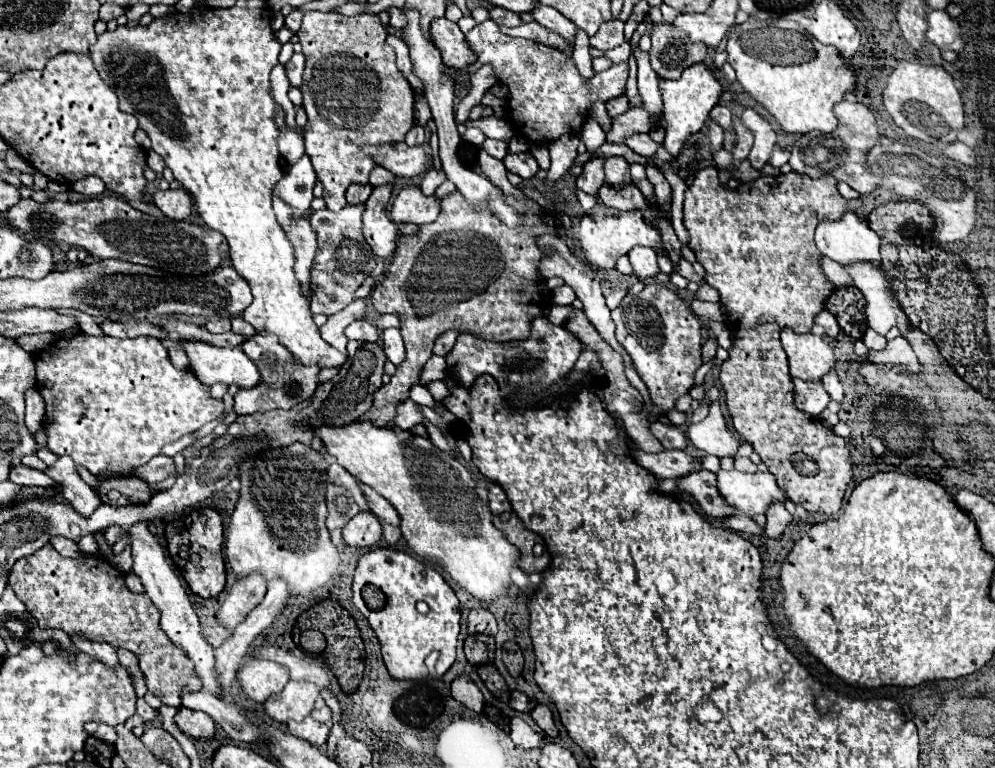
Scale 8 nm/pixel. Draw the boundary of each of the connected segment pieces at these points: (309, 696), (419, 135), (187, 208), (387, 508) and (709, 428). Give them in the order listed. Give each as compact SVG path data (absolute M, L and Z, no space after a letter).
M290 681L282 693L264 703L264 709L278 723L286 723L290 719L302 721L314 709L314 701L318 695L320 691L314 683Z
M414 125L408 133L406 133L406 143L412 147L412 145L422 145L424 143L424 127L420 127L420 125Z
M186 189L158 191L152 201L170 219L186 219L192 213L192 197Z
M360 483L360 489L362 489L362 493L364 493L364 497L366 497L372 513L376 513L380 521L384 521L384 523L388 523L388 525L394 525L394 527L400 525L400 515L398 515L398 511L396 511L382 495L378 495L372 487L366 487L366 485L362 485L362 483Z
M719 400L710 405L710 415L704 421L688 427L688 439L694 447L716 457L736 457L742 445L742 437L728 429Z

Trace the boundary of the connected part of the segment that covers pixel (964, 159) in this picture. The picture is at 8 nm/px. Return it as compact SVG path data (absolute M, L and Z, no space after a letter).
M960 141L950 143L950 145L944 145L942 151L944 151L946 157L950 157L950 159L962 163L962 165L970 165L970 167L976 167L976 165L978 165L974 149L970 149L968 145L964 145L964 143L960 143Z

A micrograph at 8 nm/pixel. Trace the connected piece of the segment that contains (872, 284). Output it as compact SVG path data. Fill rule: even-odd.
M854 265L852 269L846 267L846 271L866 297L868 325L880 335L886 335L896 325L896 297L888 277L872 265Z

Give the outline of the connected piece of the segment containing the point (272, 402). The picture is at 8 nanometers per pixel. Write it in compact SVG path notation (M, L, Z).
M260 333L242 343L242 351L252 359L252 363L260 369L260 383L252 389L238 389L234 395L234 411L238 415L252 415L252 413L264 413L272 409L292 409L296 403L310 399L318 387L318 365L302 365L294 355L280 345L276 335L272 333Z

